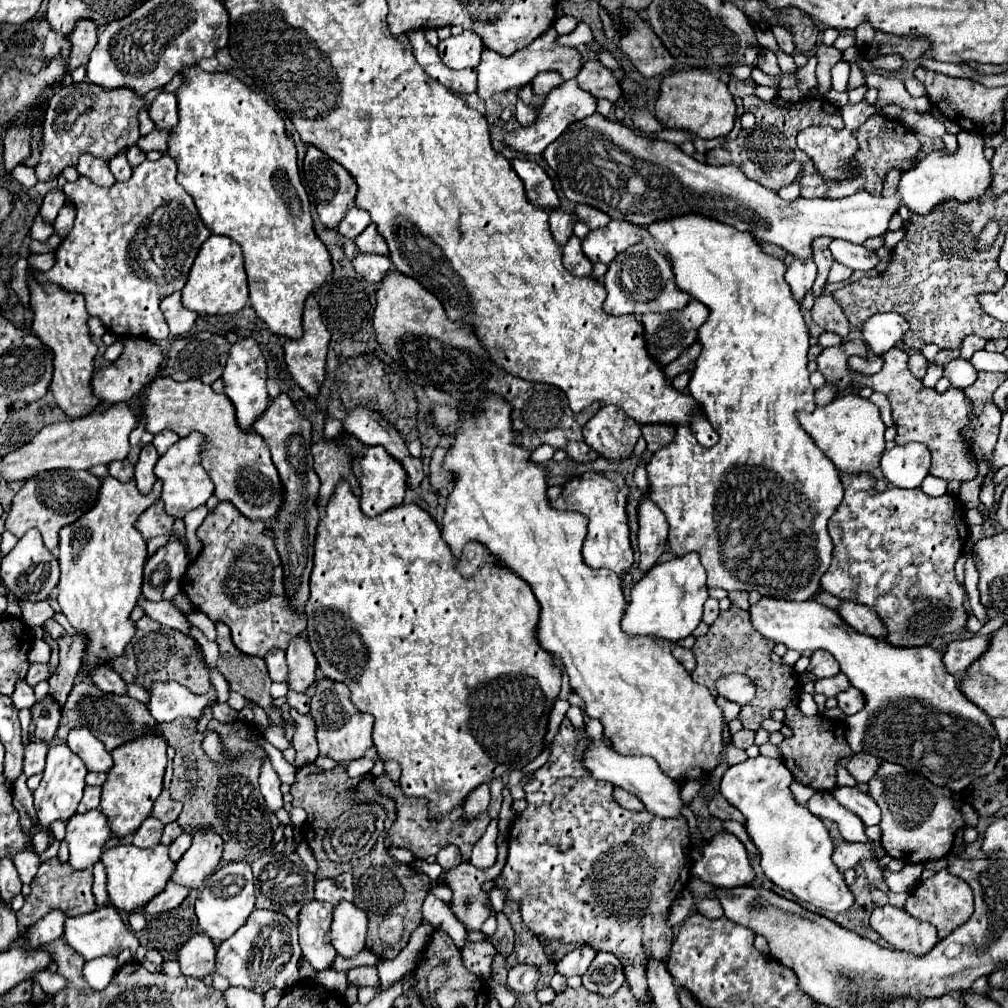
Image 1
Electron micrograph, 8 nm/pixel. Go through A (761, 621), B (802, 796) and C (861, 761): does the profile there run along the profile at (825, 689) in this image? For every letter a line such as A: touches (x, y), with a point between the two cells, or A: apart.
A: touches (847, 678)
B: apart
C: apart

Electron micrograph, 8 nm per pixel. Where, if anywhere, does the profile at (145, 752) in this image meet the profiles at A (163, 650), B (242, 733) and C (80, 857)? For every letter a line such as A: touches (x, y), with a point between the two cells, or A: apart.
A: apart
B: touches (163, 737)
C: touches (107, 820)

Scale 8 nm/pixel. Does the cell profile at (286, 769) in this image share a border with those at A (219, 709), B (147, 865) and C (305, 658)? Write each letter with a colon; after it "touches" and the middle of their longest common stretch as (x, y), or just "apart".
A: apart
B: apart
C: apart

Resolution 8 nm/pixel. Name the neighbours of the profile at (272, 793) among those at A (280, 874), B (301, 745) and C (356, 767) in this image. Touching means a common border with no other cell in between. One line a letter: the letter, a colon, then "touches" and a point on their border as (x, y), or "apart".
A: apart
B: apart
C: apart

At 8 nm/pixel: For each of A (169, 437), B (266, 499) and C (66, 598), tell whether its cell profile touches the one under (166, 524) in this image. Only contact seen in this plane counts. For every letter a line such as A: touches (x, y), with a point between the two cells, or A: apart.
A: apart
B: apart
C: touches (139, 518)

